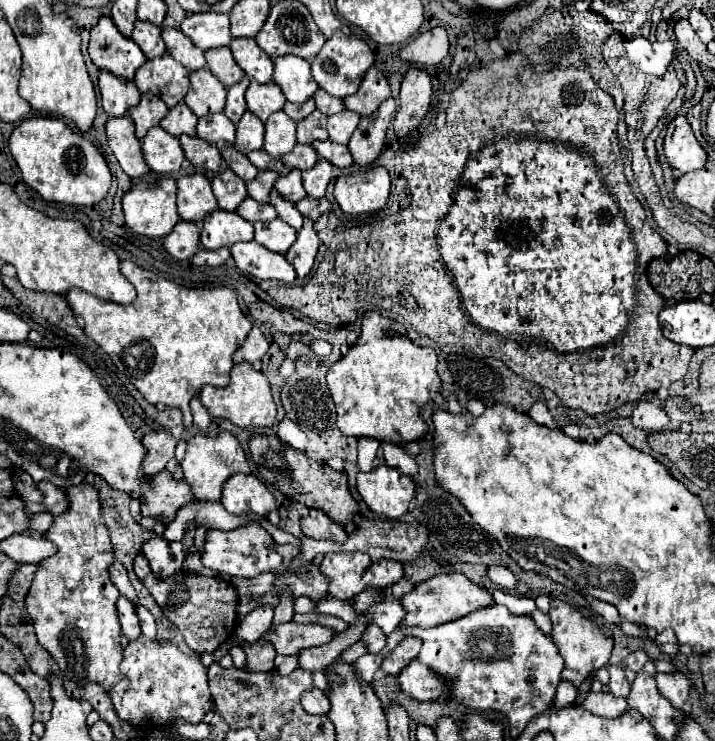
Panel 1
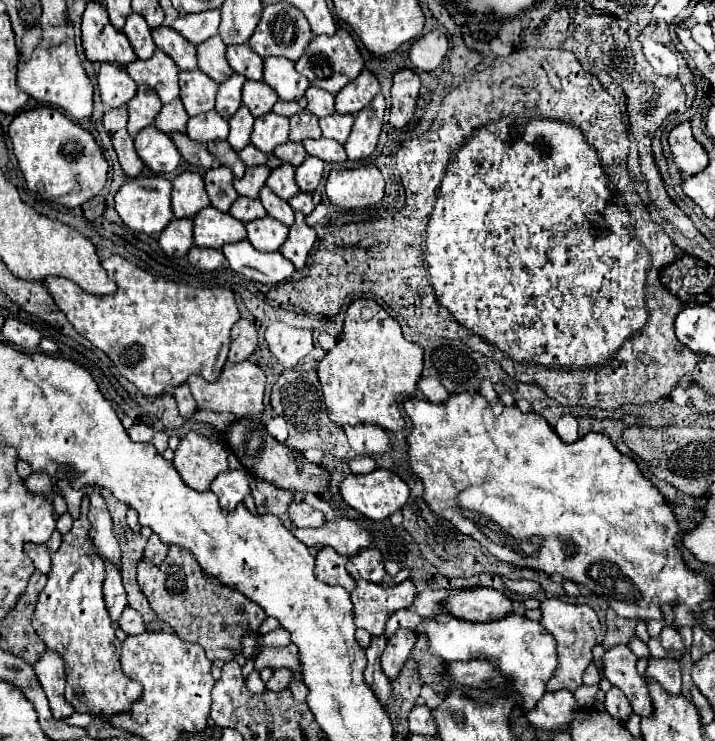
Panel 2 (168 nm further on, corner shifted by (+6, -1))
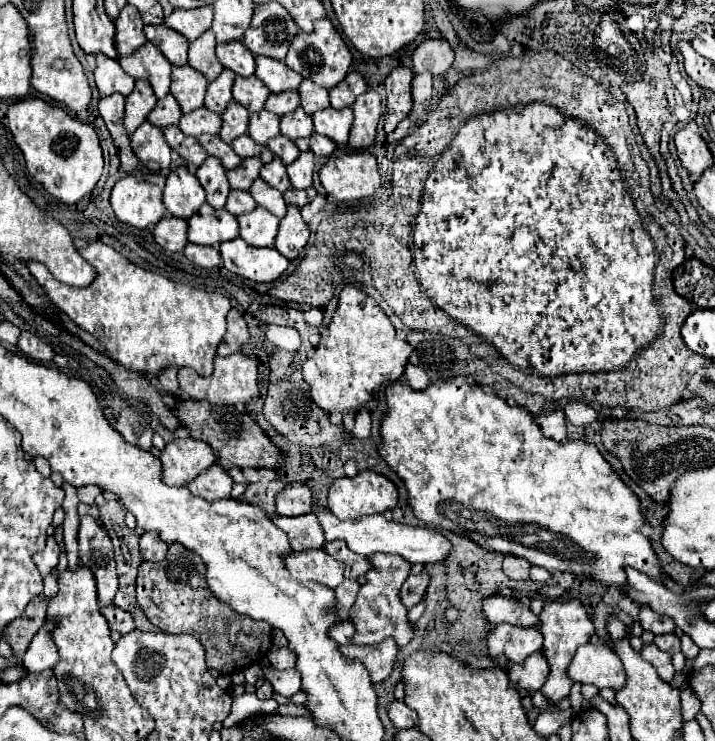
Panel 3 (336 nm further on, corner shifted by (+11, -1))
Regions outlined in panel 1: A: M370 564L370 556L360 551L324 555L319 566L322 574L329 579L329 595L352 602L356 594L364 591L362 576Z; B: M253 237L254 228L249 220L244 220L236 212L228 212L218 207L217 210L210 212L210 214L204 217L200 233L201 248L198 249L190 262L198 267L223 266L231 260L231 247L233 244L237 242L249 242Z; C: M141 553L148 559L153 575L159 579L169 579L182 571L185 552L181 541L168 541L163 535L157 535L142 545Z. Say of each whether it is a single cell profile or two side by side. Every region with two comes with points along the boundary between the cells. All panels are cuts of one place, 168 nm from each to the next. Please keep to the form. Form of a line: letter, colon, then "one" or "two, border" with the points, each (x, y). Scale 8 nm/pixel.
A: one
B: two, border (201, 248), (216, 249), (222, 246), (230, 248)
C: one

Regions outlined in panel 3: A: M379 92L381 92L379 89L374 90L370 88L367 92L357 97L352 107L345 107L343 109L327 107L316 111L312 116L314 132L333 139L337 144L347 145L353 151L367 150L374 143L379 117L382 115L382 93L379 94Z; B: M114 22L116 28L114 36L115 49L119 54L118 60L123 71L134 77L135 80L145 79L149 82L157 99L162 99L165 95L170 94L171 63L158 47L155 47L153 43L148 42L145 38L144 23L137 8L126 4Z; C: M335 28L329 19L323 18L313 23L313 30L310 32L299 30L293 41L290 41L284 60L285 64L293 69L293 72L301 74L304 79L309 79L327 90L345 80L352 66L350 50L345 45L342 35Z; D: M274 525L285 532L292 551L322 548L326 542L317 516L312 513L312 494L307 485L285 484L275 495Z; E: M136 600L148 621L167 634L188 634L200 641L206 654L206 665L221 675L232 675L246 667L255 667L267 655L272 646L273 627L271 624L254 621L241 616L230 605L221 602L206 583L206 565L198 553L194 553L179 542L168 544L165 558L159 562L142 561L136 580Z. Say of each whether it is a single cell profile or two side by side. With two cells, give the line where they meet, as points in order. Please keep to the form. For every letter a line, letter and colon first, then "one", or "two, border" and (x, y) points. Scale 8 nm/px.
A: two, border (352, 107), (353, 117), (347, 144)
B: two, border (147, 42), (129, 54), (119, 56)
C: one
D: two, border (311, 512), (305, 512), (296, 516), (276, 514)
E: one

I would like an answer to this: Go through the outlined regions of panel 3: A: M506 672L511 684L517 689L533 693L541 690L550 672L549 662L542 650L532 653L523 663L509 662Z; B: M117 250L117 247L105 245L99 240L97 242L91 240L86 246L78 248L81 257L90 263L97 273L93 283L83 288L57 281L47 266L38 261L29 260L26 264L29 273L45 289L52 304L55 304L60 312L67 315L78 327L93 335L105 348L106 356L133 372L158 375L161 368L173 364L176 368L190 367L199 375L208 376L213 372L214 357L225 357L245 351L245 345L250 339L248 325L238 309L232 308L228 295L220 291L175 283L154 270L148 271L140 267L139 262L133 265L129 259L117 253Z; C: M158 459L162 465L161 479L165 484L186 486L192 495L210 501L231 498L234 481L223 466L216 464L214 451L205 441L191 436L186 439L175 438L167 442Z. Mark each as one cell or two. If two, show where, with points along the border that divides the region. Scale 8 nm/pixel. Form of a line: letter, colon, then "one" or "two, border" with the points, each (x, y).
A: one
B: two, border (232, 308), (225, 317), (225, 331), (216, 347), (217, 355)
C: two, border (215, 464), (205, 468), (186, 485)

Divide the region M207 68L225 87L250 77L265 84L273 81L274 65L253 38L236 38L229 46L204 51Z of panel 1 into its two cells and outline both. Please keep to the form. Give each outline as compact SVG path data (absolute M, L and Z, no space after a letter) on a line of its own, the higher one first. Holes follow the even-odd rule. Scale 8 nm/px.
M236 38L229 44L234 60L241 70L244 70L245 77L250 77L255 82L265 84L273 81L274 65L267 52L263 52L253 38Z
M229 46L205 50L204 55L207 68L223 86L232 86L245 78L245 72L236 64Z

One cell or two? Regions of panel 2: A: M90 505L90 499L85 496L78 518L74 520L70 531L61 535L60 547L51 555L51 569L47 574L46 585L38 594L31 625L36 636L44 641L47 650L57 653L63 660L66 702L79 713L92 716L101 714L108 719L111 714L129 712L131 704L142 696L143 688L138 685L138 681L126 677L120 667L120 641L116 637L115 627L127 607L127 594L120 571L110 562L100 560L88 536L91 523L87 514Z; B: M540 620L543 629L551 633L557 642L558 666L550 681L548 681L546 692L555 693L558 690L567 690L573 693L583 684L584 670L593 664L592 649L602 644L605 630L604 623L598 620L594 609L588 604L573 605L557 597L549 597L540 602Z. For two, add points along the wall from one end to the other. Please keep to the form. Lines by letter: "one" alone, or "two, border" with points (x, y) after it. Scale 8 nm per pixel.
A: two, border (106, 563), (102, 594), (105, 609), (115, 625)
B: one

